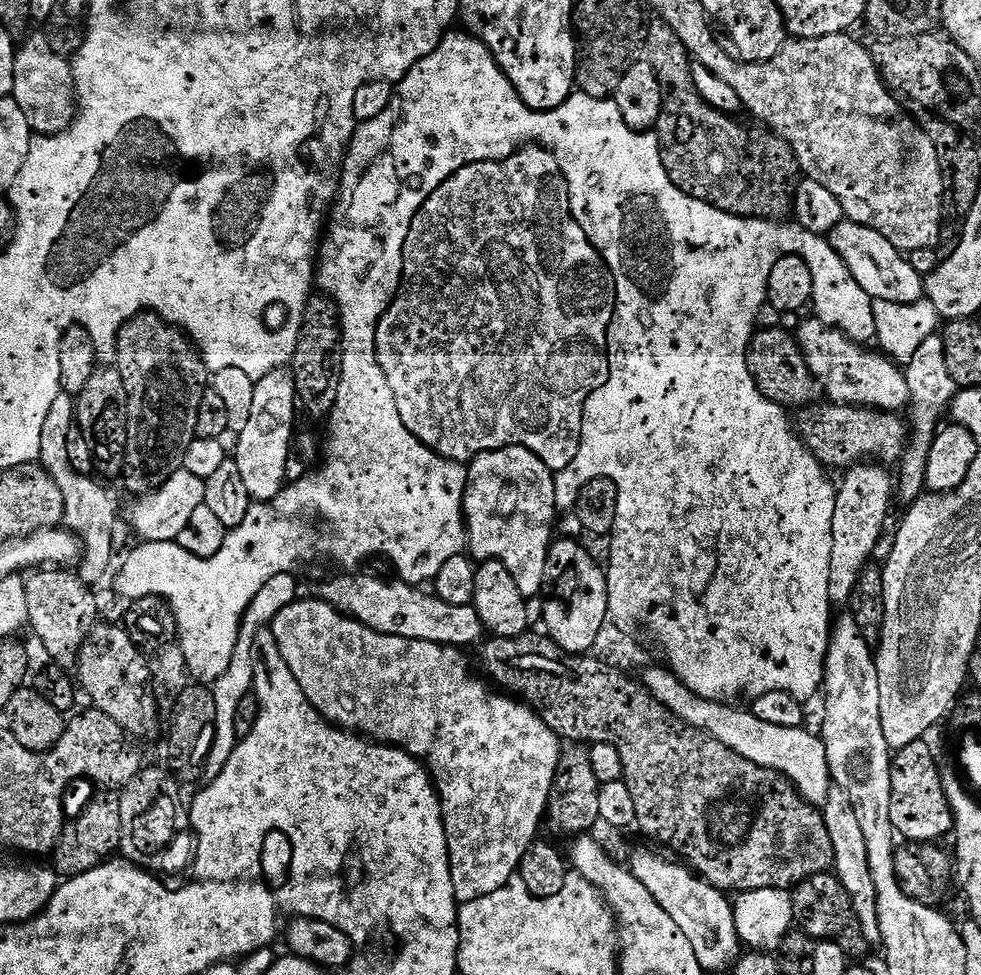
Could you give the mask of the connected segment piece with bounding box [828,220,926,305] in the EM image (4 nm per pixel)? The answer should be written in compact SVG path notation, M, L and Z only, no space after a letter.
M843 220L829 234L828 239L835 252L846 262L847 269L854 275L854 280L867 292L869 299L908 305L925 297L925 279L912 268L903 253L872 227Z

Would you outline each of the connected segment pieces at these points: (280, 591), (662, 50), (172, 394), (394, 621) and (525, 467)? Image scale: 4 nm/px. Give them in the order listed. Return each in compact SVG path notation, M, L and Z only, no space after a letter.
M283 572L274 578L270 578L270 582L266 582L266 586L262 586L262 590L258 590L258 594L244 611L244 621L240 624L238 642L234 646L230 666L226 666L226 670L214 681L214 687L212 688L214 706L218 706L218 714L216 715L216 729L214 730L212 746L208 749L206 759L202 764L205 781L213 780L215 776L222 774L226 762L230 762L230 754L234 754L236 749L238 741L234 734L234 714L238 714L238 702L242 702L242 698L246 698L253 691L254 658L252 657L252 651L254 650L254 634L258 634L260 628L271 625L273 618L283 608L290 606L298 599L296 579L297 577L290 572Z
M656 18L649 21L644 58L654 70L664 95L655 130L663 135L664 160L667 161L667 167L676 184L688 189L690 193L695 193L695 196L719 204L735 216L755 216L757 219L779 221L791 217L802 173L794 150L790 150L788 143L781 136L767 130L759 130L760 132L754 133L753 136L748 136L747 130L736 121L735 115L711 108L695 89L691 56L678 34L670 29L665 20Z
M142 312L139 316L127 320L122 326L122 330L118 334L118 342L116 343L114 367L122 374L122 386L126 386L126 390L128 391L128 445L126 446L126 454L124 455L122 481L124 480L125 486L130 491L136 492L135 494L152 492L156 488L162 487L174 473L183 469L186 450L190 446L190 442L197 439L198 406L202 402L202 394L205 388L209 387L210 373L204 364L204 360L200 357L200 352L196 349L196 345L175 324L168 324L154 312Z
M336 574L329 584L318 592L319 599L332 604L339 612L353 620L370 626L382 634L390 634L407 640L421 640L443 644L449 648L467 649L467 644L479 645L485 639L486 629L478 610L471 604L451 604L439 596L419 587L395 582L387 584L376 576L360 576L355 580L352 574Z
M522 446L499 448L478 454L467 465L468 485L464 491L464 526L468 529L467 551L476 562L497 560L510 570L510 575L525 598L539 597L544 591L546 558L552 545L552 523L558 516L552 471L530 450Z

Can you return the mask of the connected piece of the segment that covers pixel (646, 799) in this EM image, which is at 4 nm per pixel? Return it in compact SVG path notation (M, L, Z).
M529 630L514 638L497 636L485 639L478 648L478 651L480 651L480 664L484 667L485 672L483 672L483 675L497 689L507 690L509 693L519 694L523 697L531 707L540 713L540 716L546 722L546 726L550 726L550 730L554 730L556 735L565 741L579 741L576 739L580 736L580 728L584 728L584 736L588 739L587 743L589 745L609 744L614 746L622 758L622 770L624 771L622 781L629 788L630 795L634 800L634 814L636 815L634 824L636 828L640 827L650 839L661 840L666 847L673 848L678 855L684 856L682 858L683 863L692 872L698 874L701 879L708 881L713 887L720 889L725 894L739 894L748 889L783 888L791 890L806 878L810 878L814 874L828 872L833 867L834 846L830 842L830 834L824 825L821 809L817 805L809 804L807 800L803 800L800 797L800 791L785 776L769 768L750 763L746 758L742 758L742 754L734 754L734 750L730 750L730 746L722 746L722 742L718 742L718 738L710 738L710 734L706 734L697 728L690 728L686 722L682 722L678 717L673 716L670 710L666 710L666 706L662 706L662 702L655 700L644 689L643 683L636 681L635 684L631 680L633 677L627 671L620 671L608 666L605 662L596 661L589 654L563 652L552 641L551 636L547 634L539 636L538 633L540 632Z

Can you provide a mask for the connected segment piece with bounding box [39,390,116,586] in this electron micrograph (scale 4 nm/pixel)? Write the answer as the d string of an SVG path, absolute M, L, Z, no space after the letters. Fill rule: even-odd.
M61 391L54 398L46 423L42 426L42 450L39 463L58 482L58 490L62 490L64 503L63 527L71 532L82 545L82 559L79 561L78 575L85 584L95 585L95 580L104 576L104 571L112 564L112 535L116 532L116 508L108 497L108 492L100 484L95 484L92 476L83 476L70 466L70 454L66 454L66 442L70 430L76 422L76 402L67 392Z

